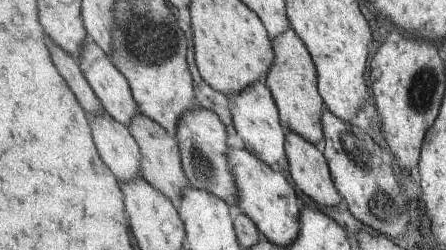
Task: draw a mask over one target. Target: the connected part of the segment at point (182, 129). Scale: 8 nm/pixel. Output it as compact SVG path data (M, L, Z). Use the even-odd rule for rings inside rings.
M199 107L185 112L180 118L176 138L182 152L182 163L187 173L189 183L201 190L207 190L221 198L227 205L239 204L239 188L237 178L232 173L229 164L227 144L227 128L221 122L221 117L211 110Z

